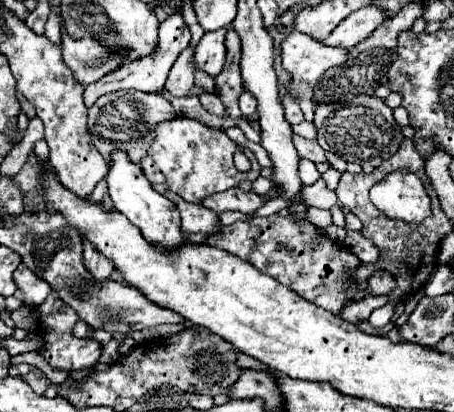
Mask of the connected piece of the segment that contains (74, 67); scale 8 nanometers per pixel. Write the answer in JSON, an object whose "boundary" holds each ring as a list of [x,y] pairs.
{"boundary":[[[60,28],[62,32],[62,48],[64,48],[64,62],[74,72],[76,80],[84,86],[90,82],[96,82],[104,74],[116,70],[122,64],[122,56],[112,54],[106,46],[92,38],[72,40],[66,32],[66,28]]]}

